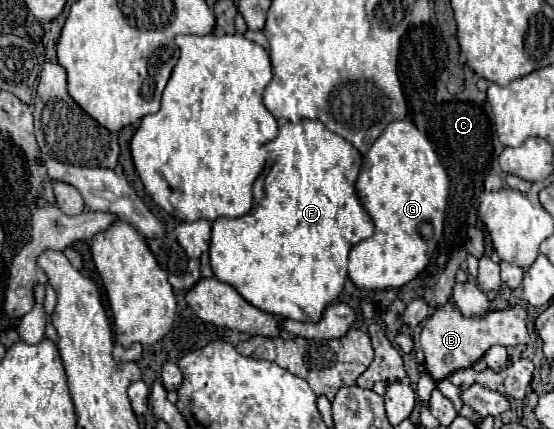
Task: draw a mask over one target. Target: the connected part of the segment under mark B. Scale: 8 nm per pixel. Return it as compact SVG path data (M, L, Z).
M465 247L451 253L451 259L447 261L435 285L433 315L425 321L421 329L421 349L425 353L425 369L435 381L443 381L447 375L451 375L457 369L473 367L493 345L511 347L511 345L525 345L531 341L527 331L527 309L523 305L509 305L507 309L489 311L485 315L473 315L473 317L463 317L461 311L457 311L455 303L451 301L451 287L455 287L455 273L459 271L465 257L467 257Z

